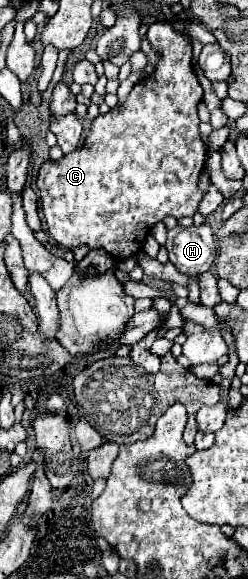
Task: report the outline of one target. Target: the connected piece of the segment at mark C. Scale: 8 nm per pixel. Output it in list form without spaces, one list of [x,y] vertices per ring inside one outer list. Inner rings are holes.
[[[167,21],[149,25],[147,39],[161,53],[153,75],[143,77],[139,85],[131,89],[119,111],[109,111],[93,119],[81,149],[75,149],[59,161],[43,163],[37,173],[47,233],[67,249],[87,245],[89,249],[105,249],[115,259],[127,259],[143,249],[149,229],[165,215],[173,215],[175,219],[193,217],[203,199],[203,191],[197,187],[207,159],[207,147],[201,139],[197,117],[197,103],[203,99],[203,89],[191,65],[191,43],[175,33]]]

